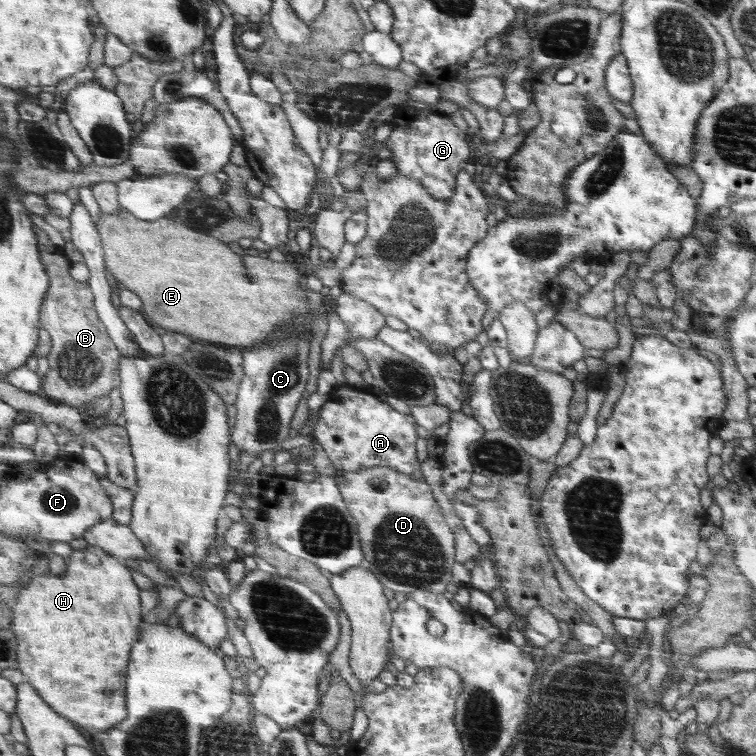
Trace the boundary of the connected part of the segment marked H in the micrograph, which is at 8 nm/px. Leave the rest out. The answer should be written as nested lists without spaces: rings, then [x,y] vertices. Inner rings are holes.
[[[89,545],[86,549],[77,550],[69,558],[68,570],[61,575],[55,575],[48,572],[43,576],[37,576],[32,579],[30,586],[26,588],[18,601],[13,606],[15,612],[14,631],[19,640],[19,669],[26,676],[28,682],[38,688],[40,694],[44,694],[44,700],[56,710],[60,710],[66,718],[72,719],[72,722],[78,724],[80,728],[92,728],[92,730],[108,730],[114,728],[119,722],[127,717],[126,714],[126,698],[124,698],[124,688],[126,688],[126,666],[128,666],[128,658],[130,658],[130,650],[132,644],[138,642],[138,626],[140,626],[140,598],[142,591],[136,586],[134,578],[130,578],[128,567],[124,566],[114,555],[109,555],[99,546]],[[100,592],[104,592],[104,600],[108,596],[108,614],[102,618],[100,616]]]

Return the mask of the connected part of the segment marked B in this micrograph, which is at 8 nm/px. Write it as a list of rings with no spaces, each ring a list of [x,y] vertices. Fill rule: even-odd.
[[[37,225],[35,231],[39,238],[40,254],[43,254],[43,263],[52,283],[42,310],[43,326],[54,342],[52,354],[48,356],[52,368],[44,377],[43,394],[55,402],[79,408],[84,418],[88,418],[90,415],[86,413],[86,404],[122,385],[122,380],[118,378],[118,360],[122,360],[122,356],[100,319],[91,283],[88,280],[77,281],[74,275],[71,276],[70,269],[75,264],[67,257],[66,249],[54,244]]]

